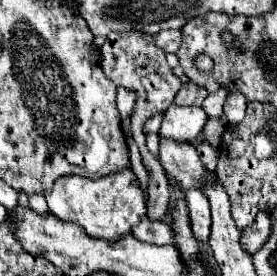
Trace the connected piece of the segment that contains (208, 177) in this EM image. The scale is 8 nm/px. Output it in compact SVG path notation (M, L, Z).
M160 138L160 162L174 180L180 180L180 186L200 190L202 184L220 184L216 172L204 168L196 148L188 142Z

